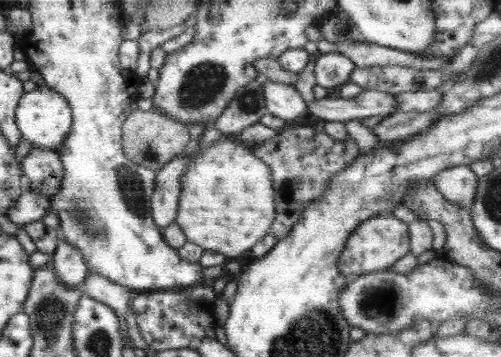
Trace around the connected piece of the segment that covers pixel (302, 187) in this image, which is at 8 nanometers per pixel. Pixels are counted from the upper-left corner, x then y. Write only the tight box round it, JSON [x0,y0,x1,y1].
[252,124,360,241]

